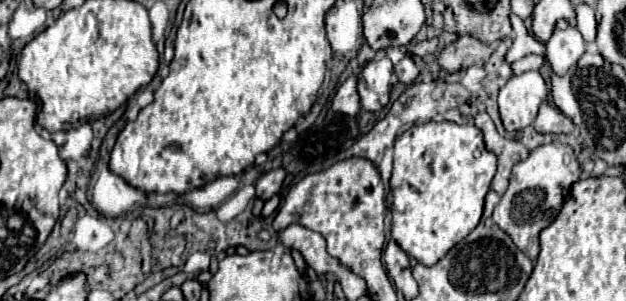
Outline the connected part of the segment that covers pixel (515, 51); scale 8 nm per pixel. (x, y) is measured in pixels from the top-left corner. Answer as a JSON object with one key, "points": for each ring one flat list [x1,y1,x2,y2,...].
{"points":[[514,17,512,19,512,25,514,25,514,43,506,55,506,61,508,63,514,63,530,53,536,53,536,55,546,55,546,45,538,39,534,39,534,35,524,27,524,23]]}

